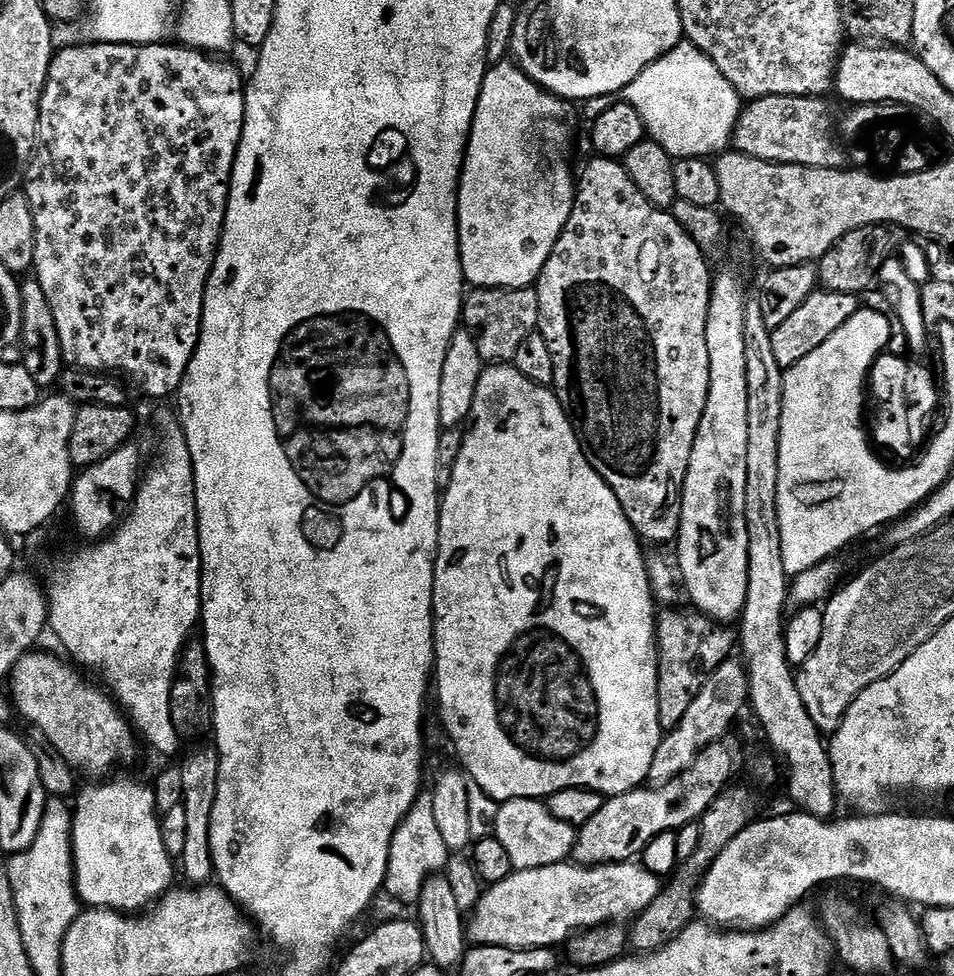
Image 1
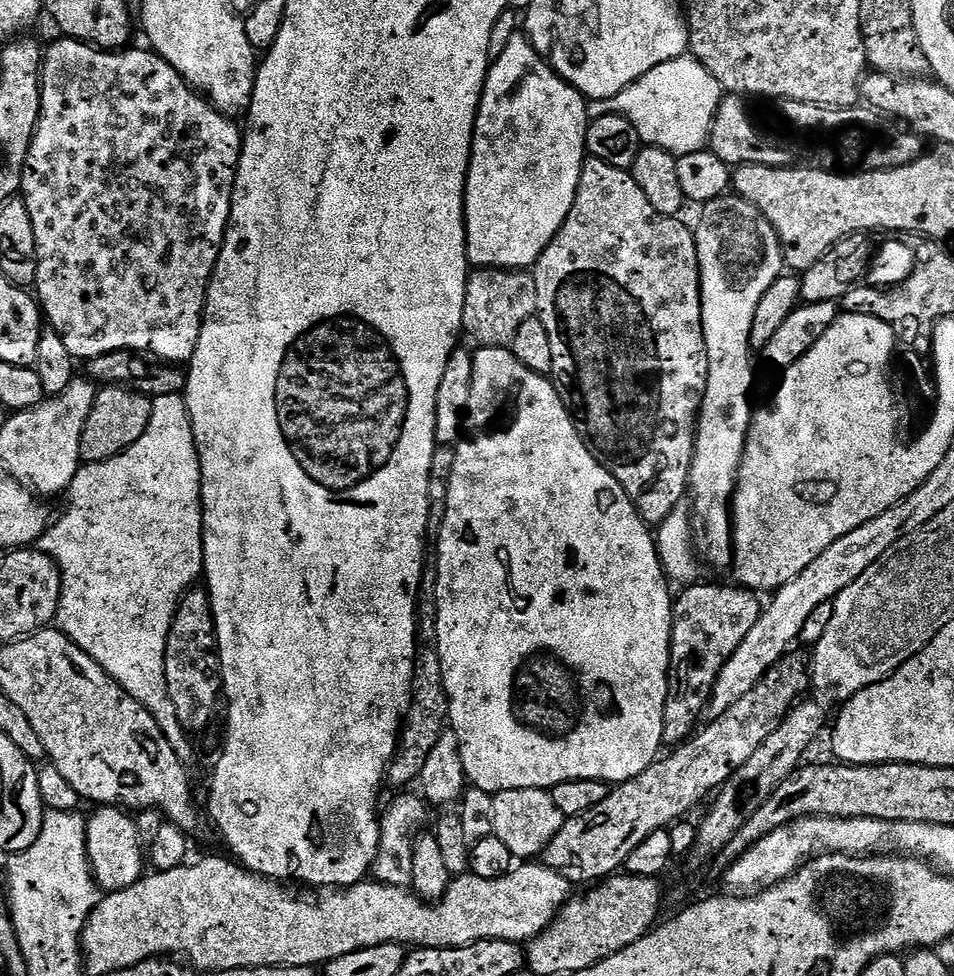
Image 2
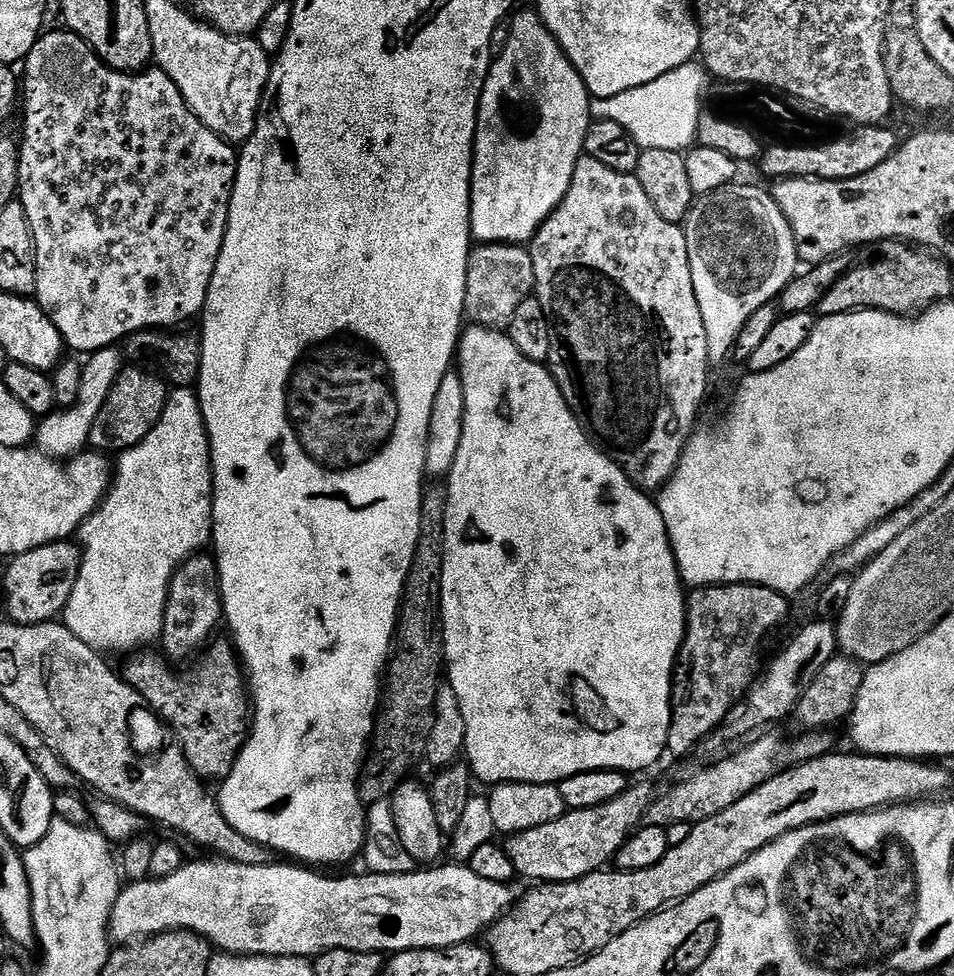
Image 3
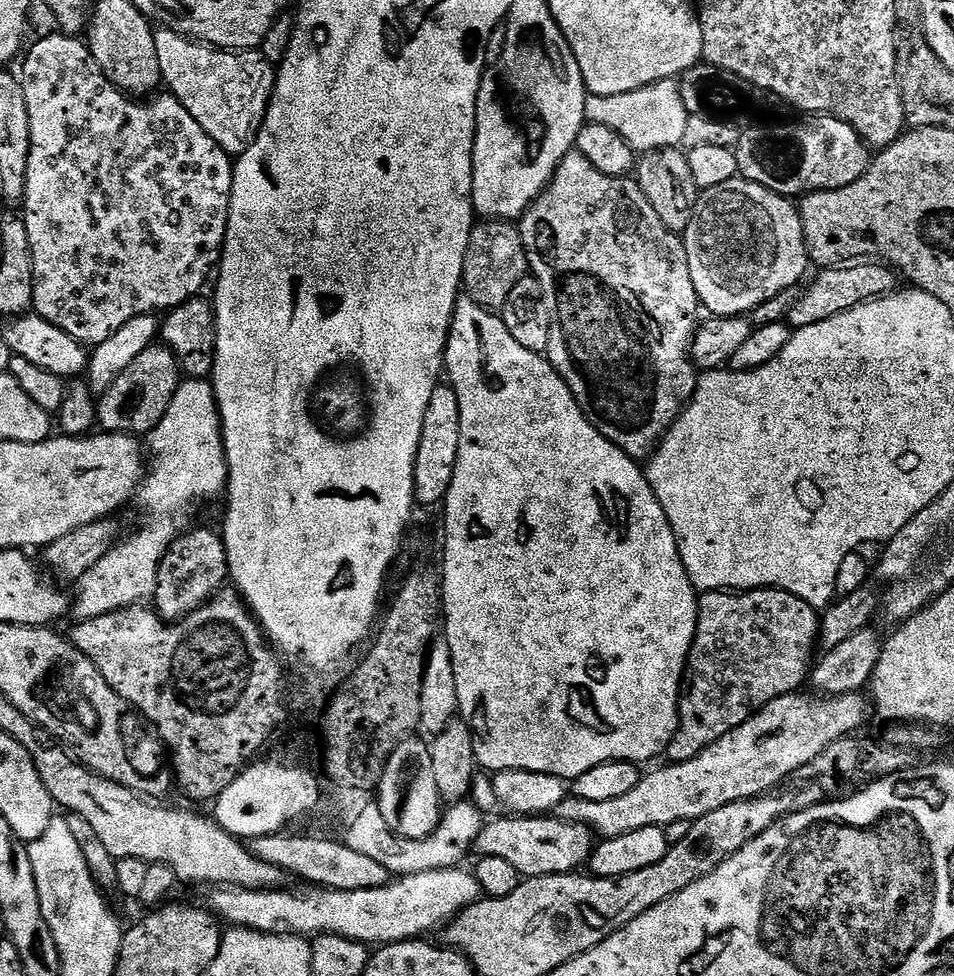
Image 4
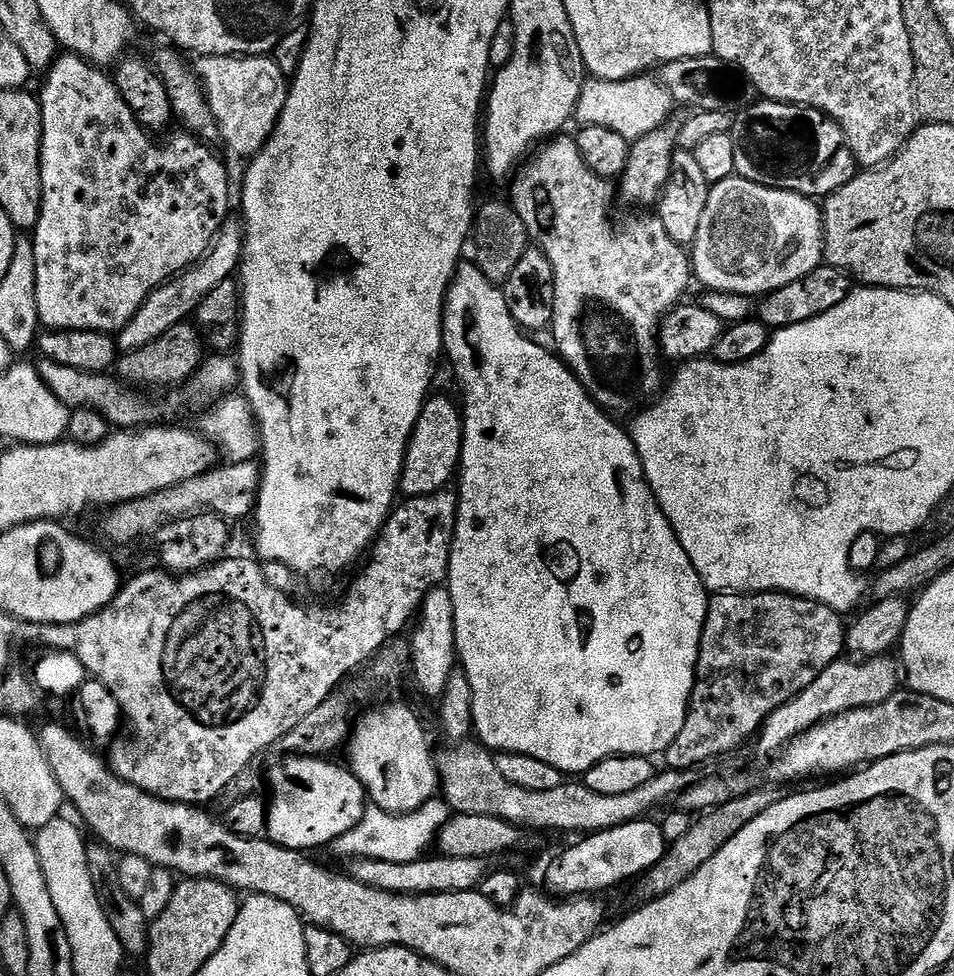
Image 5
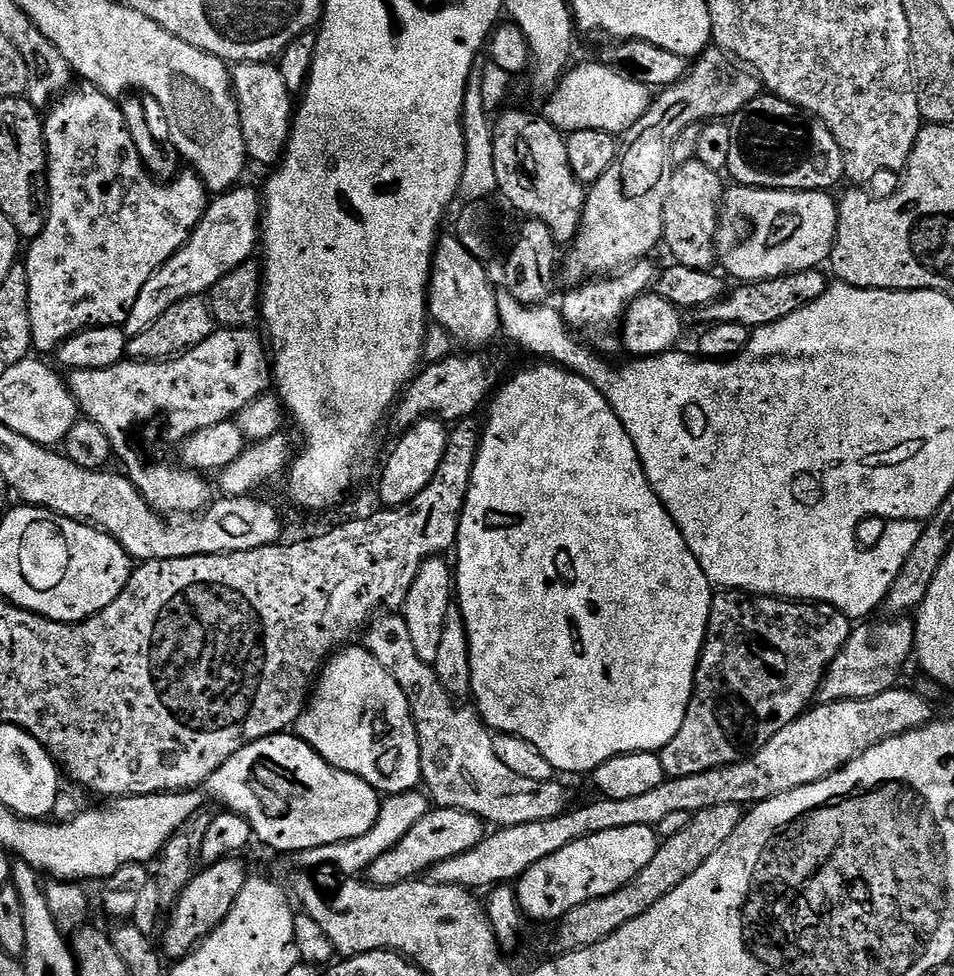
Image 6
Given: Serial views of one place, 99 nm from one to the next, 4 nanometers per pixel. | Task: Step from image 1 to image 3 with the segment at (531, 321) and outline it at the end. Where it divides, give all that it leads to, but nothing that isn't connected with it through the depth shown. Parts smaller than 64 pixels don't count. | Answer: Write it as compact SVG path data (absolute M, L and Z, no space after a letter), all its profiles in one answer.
M477 243L468 253L464 311L473 325L507 329L518 306L522 306L522 302L528 300L535 290L534 262L527 247L518 244Z

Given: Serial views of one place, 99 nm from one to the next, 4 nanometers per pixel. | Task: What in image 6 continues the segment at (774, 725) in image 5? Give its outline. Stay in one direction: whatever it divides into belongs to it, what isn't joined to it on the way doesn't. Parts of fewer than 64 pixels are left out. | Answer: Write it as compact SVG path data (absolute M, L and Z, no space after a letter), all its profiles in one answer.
M883 618L877 624L872 622L860 622L853 627L848 636L846 646L834 658L832 665L828 667L828 673L820 684L819 699L825 704L835 700L857 700L858 698L874 698L886 690L897 687L901 683L900 675L903 674L903 664L911 661L916 647L916 625L908 618Z

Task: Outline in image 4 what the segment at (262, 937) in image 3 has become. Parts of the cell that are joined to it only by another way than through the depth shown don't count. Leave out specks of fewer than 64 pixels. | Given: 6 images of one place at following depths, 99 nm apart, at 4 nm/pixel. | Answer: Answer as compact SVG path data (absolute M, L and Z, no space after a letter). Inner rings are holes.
M463 867L443 868L442 870L430 870L425 874L402 876L393 879L385 888L374 890L354 890L353 892L339 892L333 888L305 887L305 892L284 892L285 890L269 890L255 892L245 888L217 887L212 896L210 908L213 913L225 925L239 926L241 928L253 928L259 932L278 932L281 934L295 934L305 938L315 938L321 934L341 936L347 940L357 940L360 944L369 946L383 946L396 944L399 940L414 940L423 937L424 932L432 932L436 927L447 925L453 916L458 915L462 909L475 904L481 899L480 884L476 881L471 871L463 872ZM428 880L428 881L427 881ZM424 883L416 892L416 884ZM429 896L432 901L425 908L416 912L416 904L420 904ZM440 924L440 925L439 925Z

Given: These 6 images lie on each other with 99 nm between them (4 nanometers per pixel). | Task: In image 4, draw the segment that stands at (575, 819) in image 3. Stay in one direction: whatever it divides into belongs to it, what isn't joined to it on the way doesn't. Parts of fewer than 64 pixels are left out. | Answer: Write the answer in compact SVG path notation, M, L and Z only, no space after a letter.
M501 815L501 820L489 819L478 834L474 845L480 856L502 858L511 862L521 877L553 876L563 872L575 873L592 859L594 837L589 828L574 822L562 822L551 815L513 816Z

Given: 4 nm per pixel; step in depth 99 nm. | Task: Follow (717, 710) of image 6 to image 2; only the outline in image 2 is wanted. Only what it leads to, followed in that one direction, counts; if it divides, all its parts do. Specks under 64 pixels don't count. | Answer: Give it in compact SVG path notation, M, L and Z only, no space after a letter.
M697 582L685 587L681 591L684 593L681 596L679 593L672 605L672 645L670 646L670 666L668 667L668 693L662 722L664 744L668 746L683 744L689 736L697 731L708 707L708 699L712 696L714 682L718 682L718 674L722 670L722 666L726 666L726 662L732 657L734 650L738 650L738 646L742 646L742 638L746 638L746 634L750 634L754 622L758 622L762 611L762 600L761 604L759 600L761 597L755 591L743 586L733 586L731 583L729 583L730 585L704 583Z

